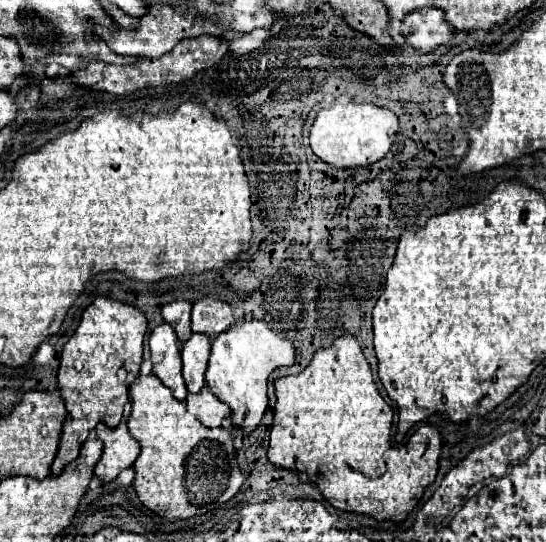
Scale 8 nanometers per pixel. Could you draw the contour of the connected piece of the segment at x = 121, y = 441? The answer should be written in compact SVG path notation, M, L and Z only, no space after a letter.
M123 420L117 428L105 426L105 422L97 424L97 438L103 440L103 454L95 466L95 474L109 482L119 476L123 468L129 468L139 456L139 444L127 432L127 422Z

